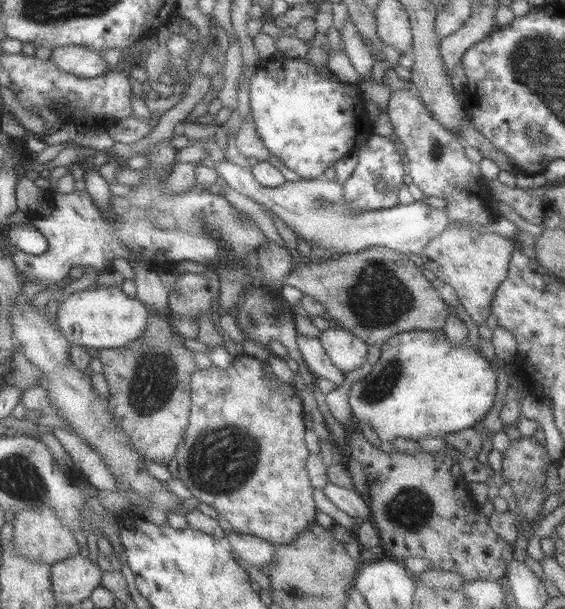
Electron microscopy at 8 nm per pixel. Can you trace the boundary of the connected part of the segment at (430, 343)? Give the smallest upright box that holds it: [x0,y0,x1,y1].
[350,329,497,444]

